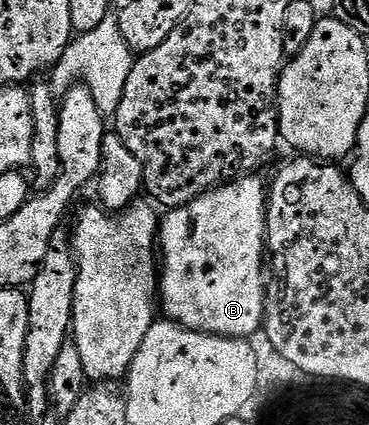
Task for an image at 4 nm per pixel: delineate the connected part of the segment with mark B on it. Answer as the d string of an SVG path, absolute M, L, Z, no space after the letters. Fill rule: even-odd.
M243 176L214 187L207 194L201 194L196 200L192 200L189 206L176 206L169 211L170 214L160 222L160 310L171 322L195 330L198 334L215 334L221 338L249 339L249 334L254 334L263 329L266 308L268 305L268 278L262 275L262 266L267 265L268 251L266 248L266 195L267 183L261 182L258 176Z

